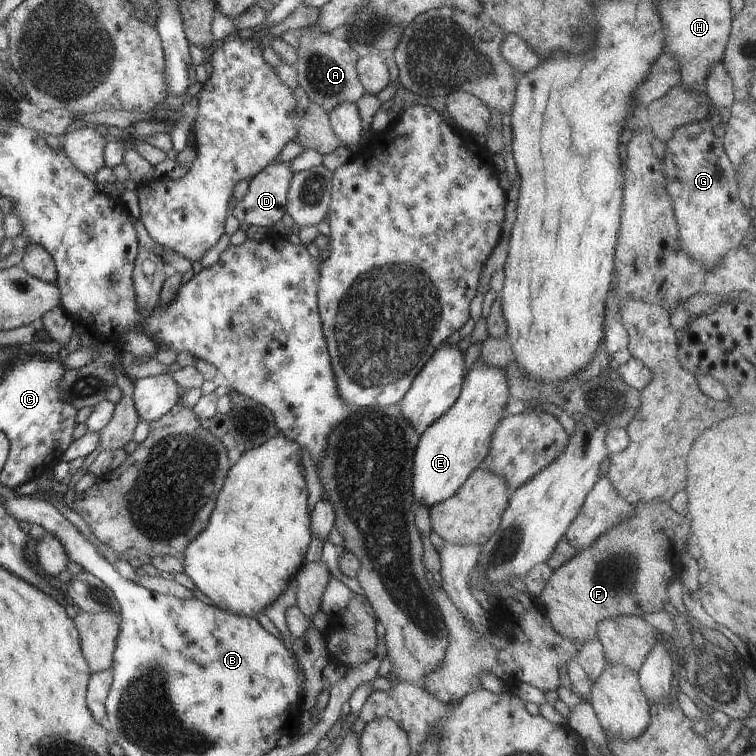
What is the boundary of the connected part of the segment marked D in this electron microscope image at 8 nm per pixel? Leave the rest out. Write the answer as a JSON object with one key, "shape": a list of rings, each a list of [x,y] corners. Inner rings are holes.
{"shape":[[[290,162],[270,163],[265,166],[250,179],[246,196],[236,201],[233,214],[244,224],[267,226],[272,231],[275,224],[287,213],[287,194],[292,176],[294,172]]]}

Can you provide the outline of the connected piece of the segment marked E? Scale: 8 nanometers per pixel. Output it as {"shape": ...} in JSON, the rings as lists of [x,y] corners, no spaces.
{"shape":[[[478,360],[465,373],[456,402],[418,439],[412,477],[412,494],[417,504],[431,508],[450,498],[474,470],[483,466],[492,444],[492,434],[507,413],[508,397],[508,377],[503,368],[486,366]]]}

